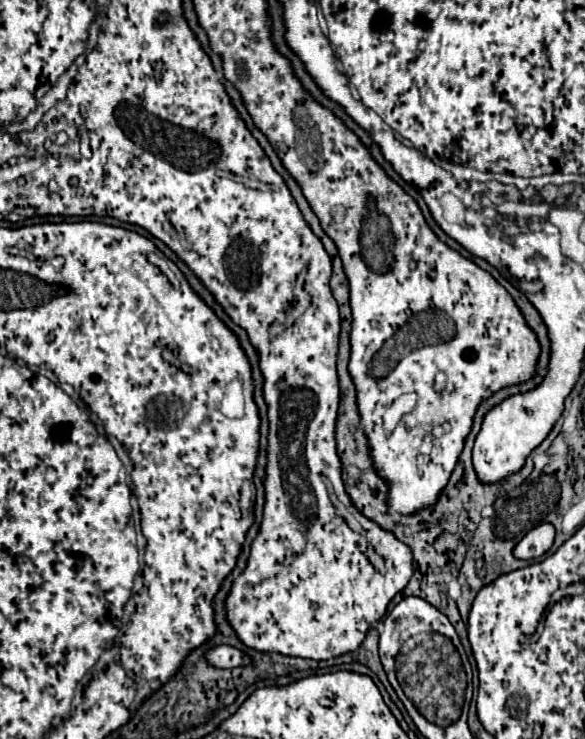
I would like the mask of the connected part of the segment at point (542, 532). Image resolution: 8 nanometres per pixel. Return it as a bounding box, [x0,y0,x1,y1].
[513,523,555,561]

